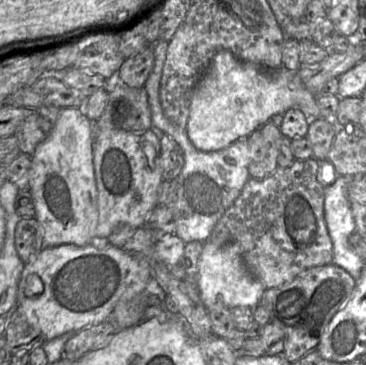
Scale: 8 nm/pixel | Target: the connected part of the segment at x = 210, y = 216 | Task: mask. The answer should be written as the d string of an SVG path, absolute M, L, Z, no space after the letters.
M162 39L153 45L154 67L144 88L151 108L152 128L170 135L179 144L184 155L183 169L176 178L177 198L173 205L173 216L176 223L175 235L181 238L185 244L191 241L205 242L209 239L219 219L238 198L244 185L250 179L248 138L241 138L219 151L203 152L193 146L185 129L179 128L166 118L160 103L159 89L168 45L169 42Z

